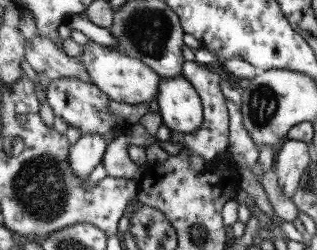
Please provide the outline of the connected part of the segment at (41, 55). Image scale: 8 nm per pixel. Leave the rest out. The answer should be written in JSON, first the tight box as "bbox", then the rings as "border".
{"bbox":[26,34,93,83],"border":[[[38,34],[33,39],[27,40],[26,50],[26,58],[30,66],[36,73],[44,74],[50,82],[68,77],[80,78],[93,83],[90,75],[88,75],[88,71],[86,71],[86,67],[84,67],[84,63],[82,63],[82,58],[68,56],[62,48],[47,36]]]}

